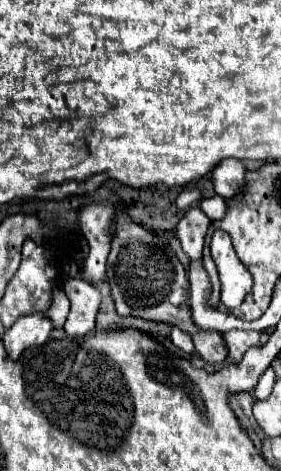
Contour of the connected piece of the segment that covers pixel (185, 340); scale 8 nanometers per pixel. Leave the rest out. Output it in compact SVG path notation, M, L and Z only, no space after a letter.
M173 328L171 330L171 340L173 340L173 344L177 346L177 348L181 348L183 352L193 352L193 338L191 338L191 334L187 332L183 332L181 328Z

